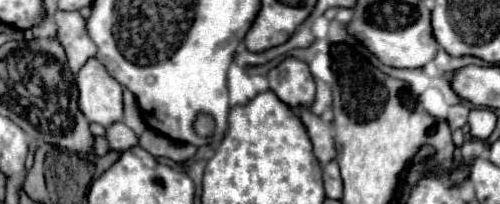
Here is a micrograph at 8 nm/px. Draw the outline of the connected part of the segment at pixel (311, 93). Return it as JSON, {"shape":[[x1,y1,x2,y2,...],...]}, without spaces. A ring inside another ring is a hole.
{"shape":[[286,58,268,72,270,90,292,110,312,108,316,100,316,82,306,62,298,58]]}

